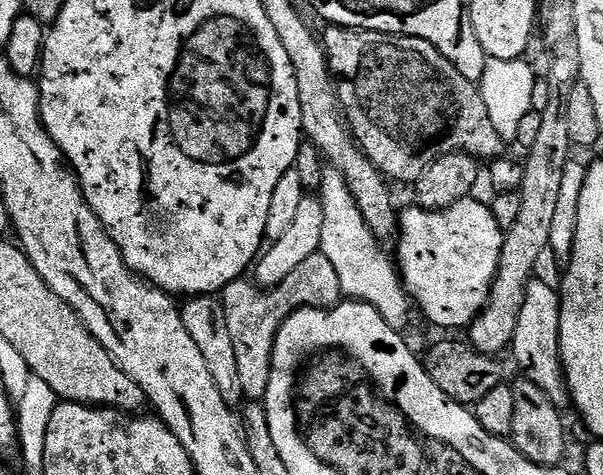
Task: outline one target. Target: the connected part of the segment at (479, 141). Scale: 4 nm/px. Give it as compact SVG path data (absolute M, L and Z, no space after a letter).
M327 27L324 30L324 33L321 33L323 50L327 53L327 64L335 78L335 91L339 95L341 112L350 128L351 136L359 144L359 148L363 150L364 155L379 168L379 172L384 177L392 182L408 181L408 183L414 183L438 157L444 157L450 153L468 153L469 156L476 159L484 159L483 157L494 159L504 152L505 142L490 122L489 113L486 111L485 101L479 93L478 84L465 79L465 75L461 75L461 71L457 71L457 67L453 67L453 63L449 63L449 59L445 59L445 55L441 55L441 51L437 51L437 47L433 47L433 43L416 37L400 37L397 33L378 33L368 29Z

